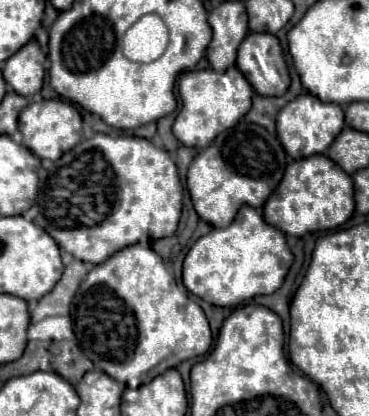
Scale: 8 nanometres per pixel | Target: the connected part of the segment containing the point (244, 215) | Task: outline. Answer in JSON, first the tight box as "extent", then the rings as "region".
{"extent":[183,206,293,306],"region":[[[241,206],[235,220],[227,228],[213,228],[209,234],[201,236],[185,256],[183,262],[183,284],[185,288],[215,306],[239,306],[241,302],[259,296],[259,294],[273,294],[285,280],[289,266],[293,264],[293,254],[285,242],[285,234],[275,226],[269,226],[263,216],[251,208]]]}

